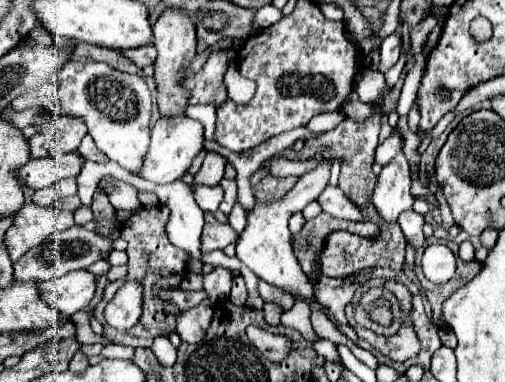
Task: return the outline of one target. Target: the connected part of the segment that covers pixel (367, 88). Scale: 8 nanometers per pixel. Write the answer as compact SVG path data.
M362 69L362 73L358 73L358 81L354 83L354 91L358 93L360 101L366 104L374 103L377 97L384 99L390 95L390 87L386 85L384 75L374 69Z

